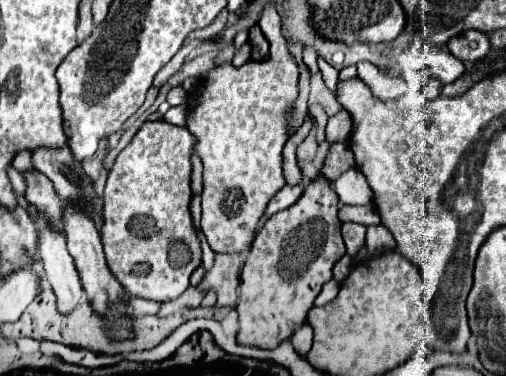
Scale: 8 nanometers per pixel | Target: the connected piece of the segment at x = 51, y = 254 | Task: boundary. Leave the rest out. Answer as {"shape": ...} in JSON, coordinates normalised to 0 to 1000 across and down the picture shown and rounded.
{"shape":[[[77,580],[73,606],[85,729],[113,787],[113,824],[121,835],[140,835],[140,824],[148,824],[168,798],[144,686],[121,617],[109,622],[109,612],[101,612],[101,601],[85,580]]]}

